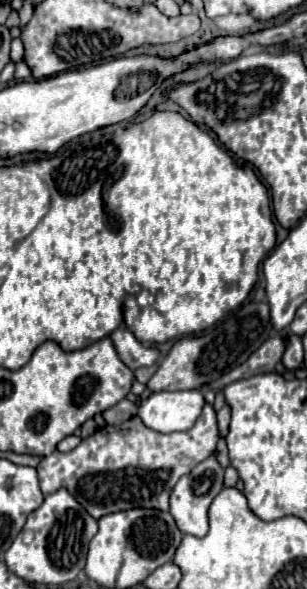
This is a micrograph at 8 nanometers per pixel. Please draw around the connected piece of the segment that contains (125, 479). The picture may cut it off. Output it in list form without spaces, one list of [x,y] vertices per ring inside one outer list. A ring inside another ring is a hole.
[[[205,404],[191,430],[173,434],[155,432],[147,428],[139,416],[133,416],[121,426],[99,428],[95,434],[83,438],[71,452],[45,456],[37,466],[39,484],[43,494],[67,488],[95,520],[129,508],[169,510],[169,496],[177,480],[189,474],[201,460],[213,456],[217,440],[217,412],[211,404]]]

